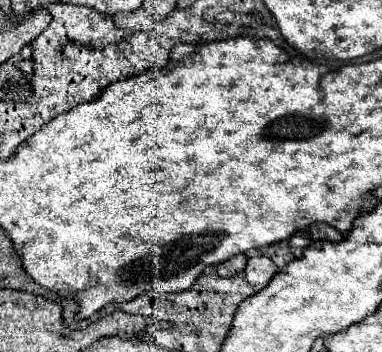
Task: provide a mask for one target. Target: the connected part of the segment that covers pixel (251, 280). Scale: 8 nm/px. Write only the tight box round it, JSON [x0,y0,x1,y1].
[244,256,278,292]

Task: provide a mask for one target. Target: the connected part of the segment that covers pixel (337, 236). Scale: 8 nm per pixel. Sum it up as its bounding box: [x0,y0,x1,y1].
[310,224,344,242]

